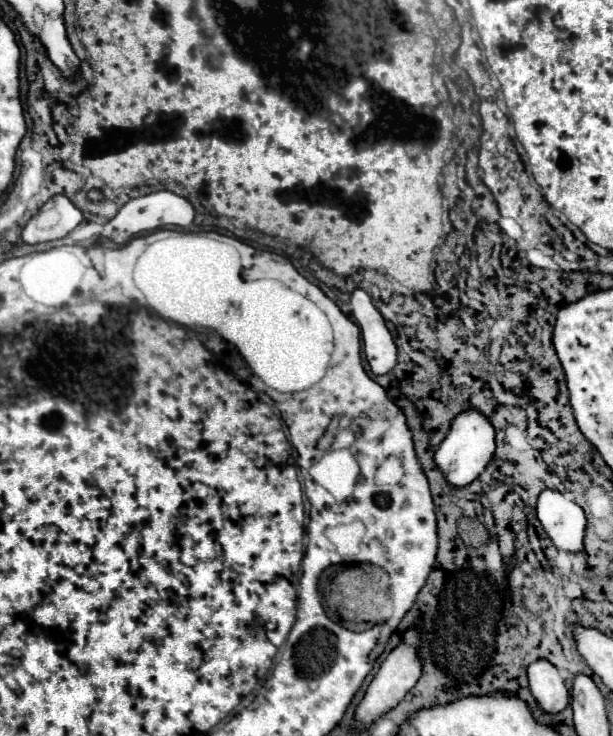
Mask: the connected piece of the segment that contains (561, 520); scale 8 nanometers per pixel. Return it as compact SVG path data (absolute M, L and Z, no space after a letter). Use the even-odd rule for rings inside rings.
M545 488L537 500L537 518L553 544L563 552L583 550L585 512L559 490Z

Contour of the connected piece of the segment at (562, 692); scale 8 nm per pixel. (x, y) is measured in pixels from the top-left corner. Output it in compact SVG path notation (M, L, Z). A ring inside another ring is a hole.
M537 660L529 666L529 690L537 704L547 714L557 714L569 704L569 692L559 676L559 670L547 660Z

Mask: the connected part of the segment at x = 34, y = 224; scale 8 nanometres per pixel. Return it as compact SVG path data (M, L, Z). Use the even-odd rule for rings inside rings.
M53 196L23 228L23 242L25 244L39 244L65 238L79 222L83 214L67 196Z

